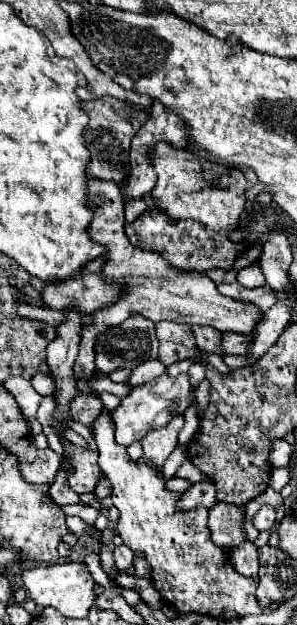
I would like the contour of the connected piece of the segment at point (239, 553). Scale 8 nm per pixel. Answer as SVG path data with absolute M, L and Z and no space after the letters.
M244 541L244 545L238 545L232 551L230 561L240 575L252 577L258 573L258 547L252 541Z

